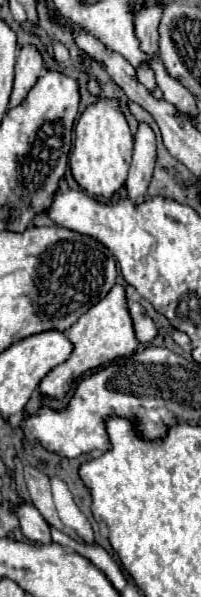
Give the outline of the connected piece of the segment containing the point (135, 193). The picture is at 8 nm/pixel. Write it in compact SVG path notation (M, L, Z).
M139 122L135 136L137 136L137 144L133 148L133 160L131 160L129 178L125 184L127 184L129 200L133 200L133 204L141 204L145 200L145 192L151 182L157 146L153 140L155 134L149 128L149 124L145 124L145 122Z

